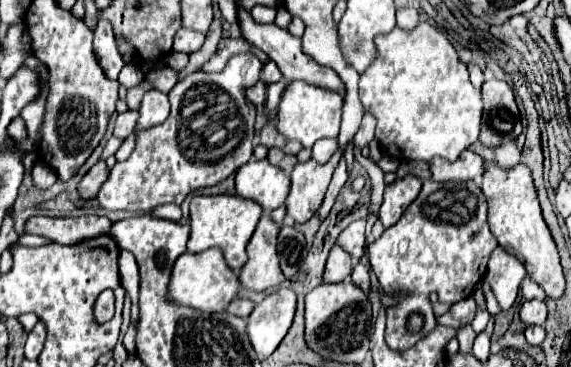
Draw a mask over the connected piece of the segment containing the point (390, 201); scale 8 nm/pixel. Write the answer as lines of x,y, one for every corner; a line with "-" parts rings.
405,176
405,178
397,178
393,184
385,186
385,198
379,210
379,220
383,224
395,224
403,210
417,198
417,194
421,192
423,180
417,176

